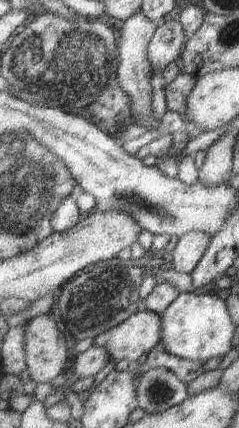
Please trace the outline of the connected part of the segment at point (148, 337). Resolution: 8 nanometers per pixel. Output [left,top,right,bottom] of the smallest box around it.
[92,312,162,366]

